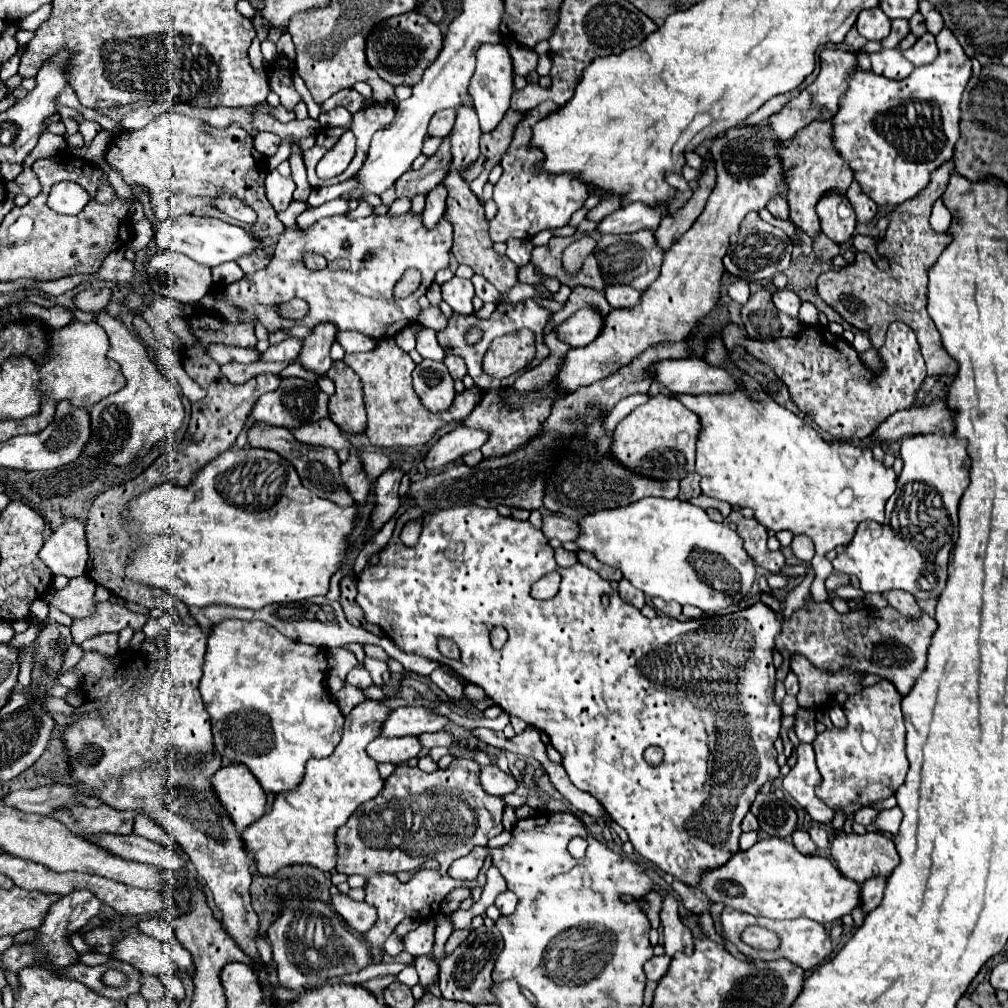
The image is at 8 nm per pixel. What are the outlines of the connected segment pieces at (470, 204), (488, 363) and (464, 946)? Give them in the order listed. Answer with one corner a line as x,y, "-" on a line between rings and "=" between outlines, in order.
451,169
451,173
443,181
449,191
445,215
451,221
453,231
455,231
453,249
451,249
455,259
463,265
469,265
477,275
483,275
489,283
493,283
499,289
499,293
507,293
517,283
517,267
507,255
499,255
493,251
493,241
487,233
489,223
483,215
483,205
477,201
477,197
469,189
469,185
463,181
463,177
459,173
455,173
455,169
=
517,331
497,337
483,357
483,371
491,377
509,377
517,369
531,363
535,357
535,337
533,331
=
481,927
469,933
469,937
447,957
439,963
439,979
441,979
441,995
445,999
463,1001
471,1005
483,1005
493,1003
493,997
489,993
491,987
491,971
495,965
497,955
503,949
503,939
497,927

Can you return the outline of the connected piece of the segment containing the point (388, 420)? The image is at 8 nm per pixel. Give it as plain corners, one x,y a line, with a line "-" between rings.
377,339
375,349
367,353
353,353
343,357
345,365
349,365
363,379
363,393
367,401
367,429
365,435
371,445
379,447
423,447
437,427
451,421
465,421
467,413
479,403
479,389
467,389
455,397
455,405
447,409
447,413
427,413
423,405
419,405
419,397
415,397
411,385
411,371
415,367
413,359
397,347
395,339

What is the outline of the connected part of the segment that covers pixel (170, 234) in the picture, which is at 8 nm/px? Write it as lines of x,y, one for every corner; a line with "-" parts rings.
181,215
181,217
171,217
161,223
157,223
157,233
155,233
155,243
157,249
165,251
177,251
187,257
191,257
197,263
203,263
207,267
217,267
227,261
235,261
237,257
243,257
251,253
253,249
259,249
261,245
245,233
241,227
235,227
231,223
225,223
215,217
195,217
195,215

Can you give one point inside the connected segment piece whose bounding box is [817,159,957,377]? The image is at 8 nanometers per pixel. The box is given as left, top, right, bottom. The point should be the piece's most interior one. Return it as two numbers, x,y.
866,297

